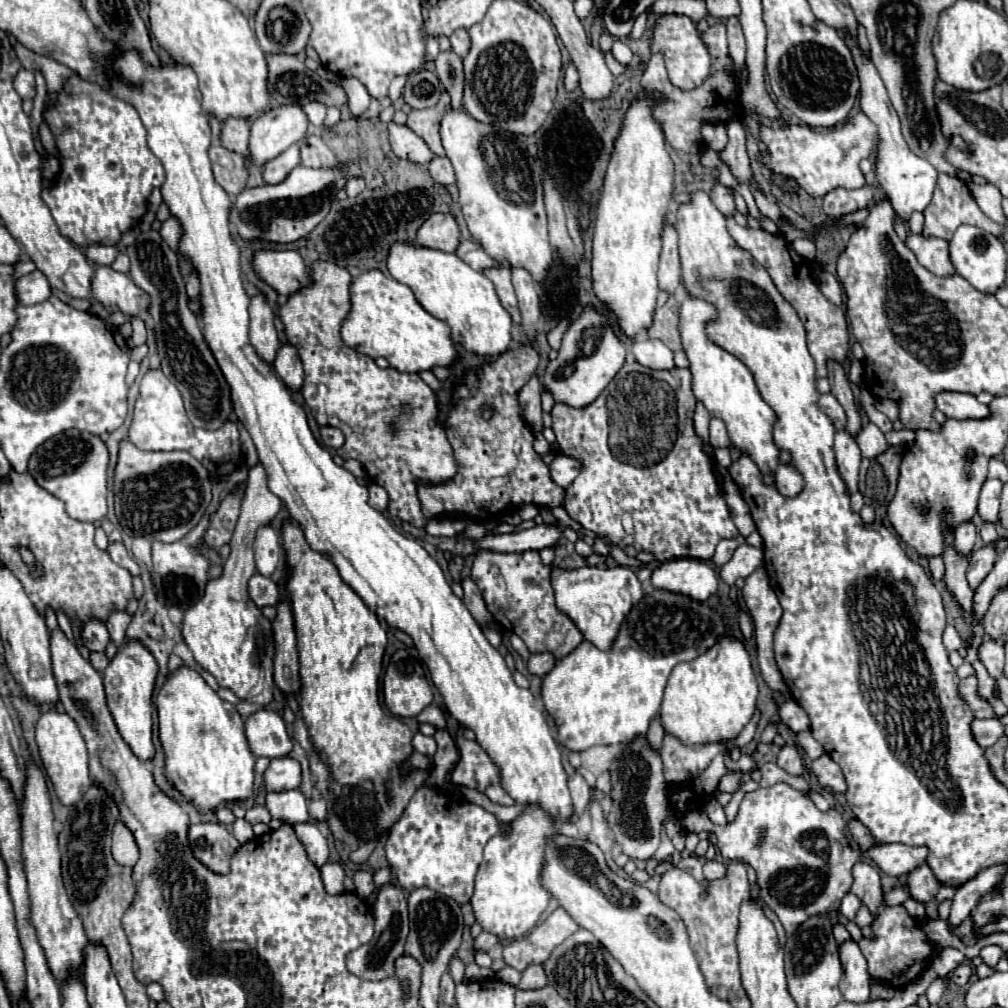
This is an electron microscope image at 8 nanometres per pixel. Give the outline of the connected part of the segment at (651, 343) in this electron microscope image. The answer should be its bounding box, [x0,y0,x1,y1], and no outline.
[632,339,674,369]

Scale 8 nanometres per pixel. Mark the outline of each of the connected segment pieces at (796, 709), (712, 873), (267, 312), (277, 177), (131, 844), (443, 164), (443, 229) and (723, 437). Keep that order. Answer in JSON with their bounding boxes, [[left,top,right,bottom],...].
[[778,701,810,731],[704,861,726,879],[250,293,280,361],[262,143,300,185],[112,821,140,865],[428,157,456,185],[416,213,460,253],[710,417,730,447]]

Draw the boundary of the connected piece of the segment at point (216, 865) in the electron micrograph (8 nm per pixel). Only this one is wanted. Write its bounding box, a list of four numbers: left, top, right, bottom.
[188,823,240,875]

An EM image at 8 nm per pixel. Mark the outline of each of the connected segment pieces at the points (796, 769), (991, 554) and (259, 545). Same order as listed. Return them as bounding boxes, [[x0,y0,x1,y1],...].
[[778,745,804,775],[968,541,998,589],[254,525,282,577]]

